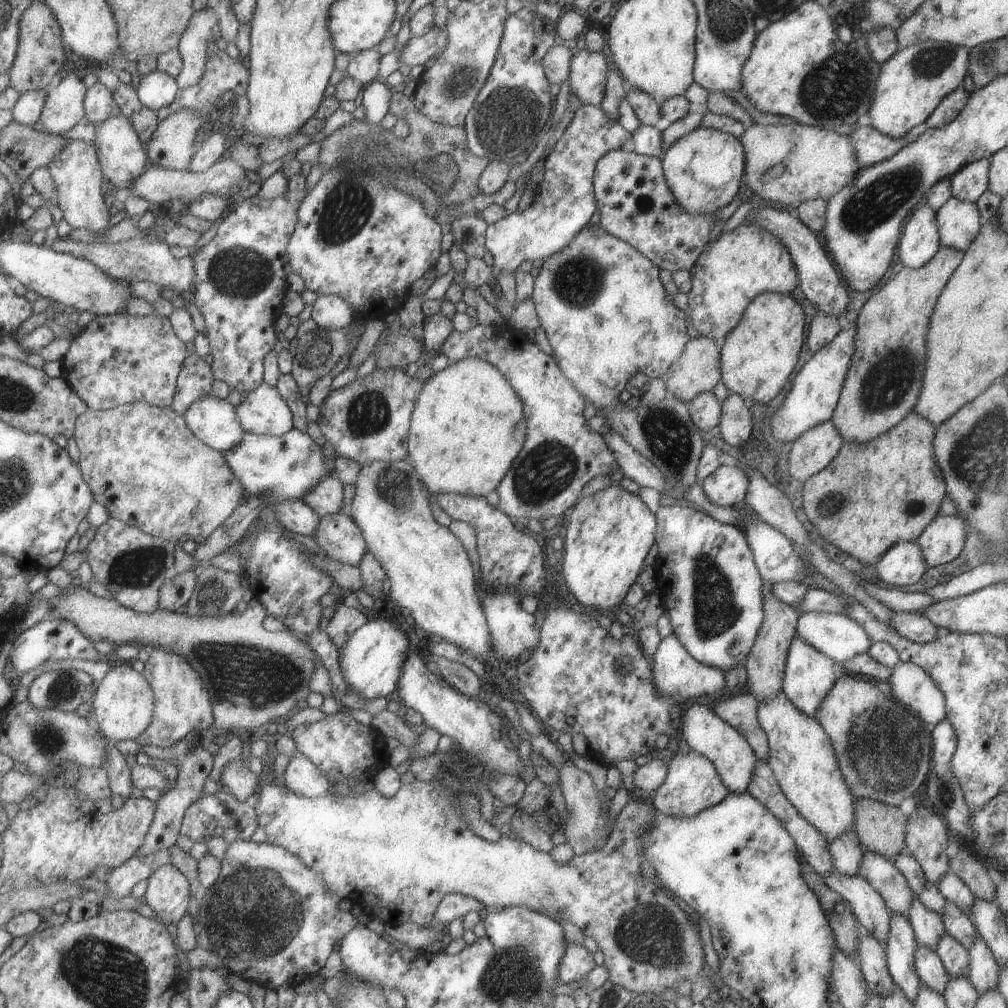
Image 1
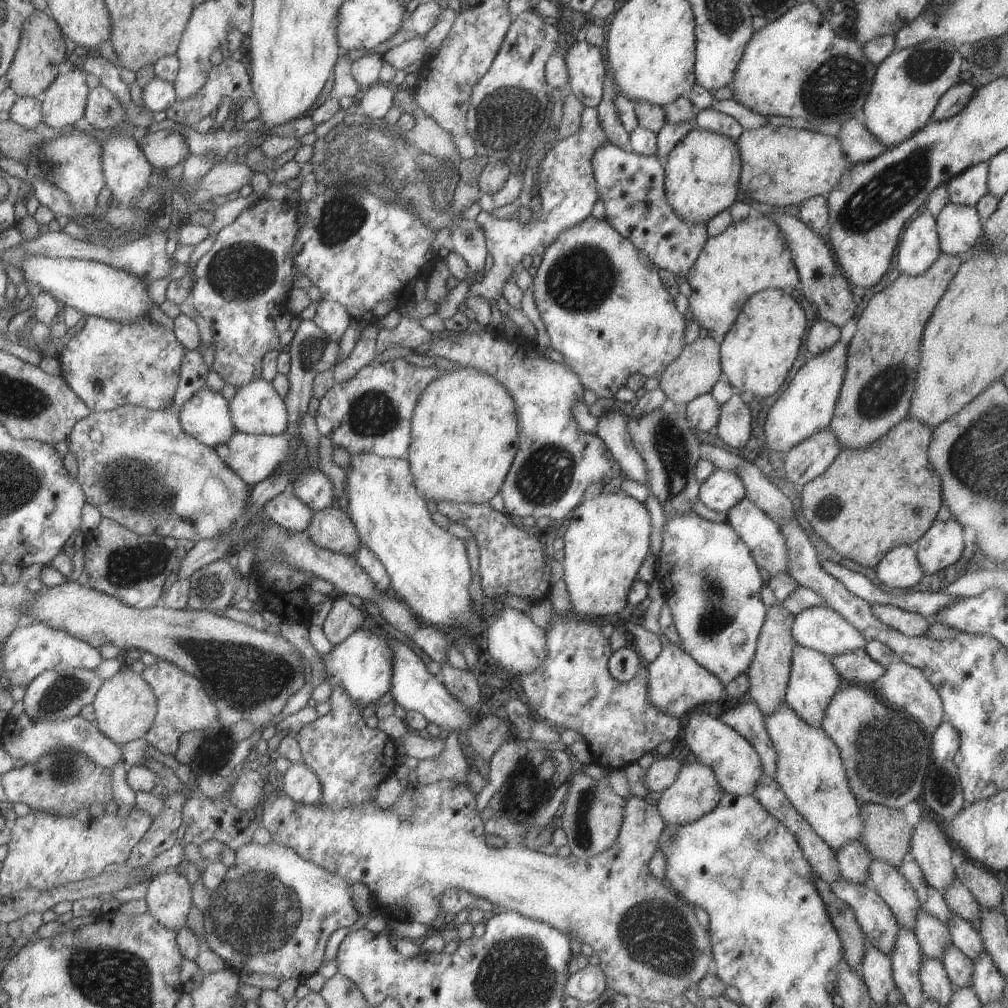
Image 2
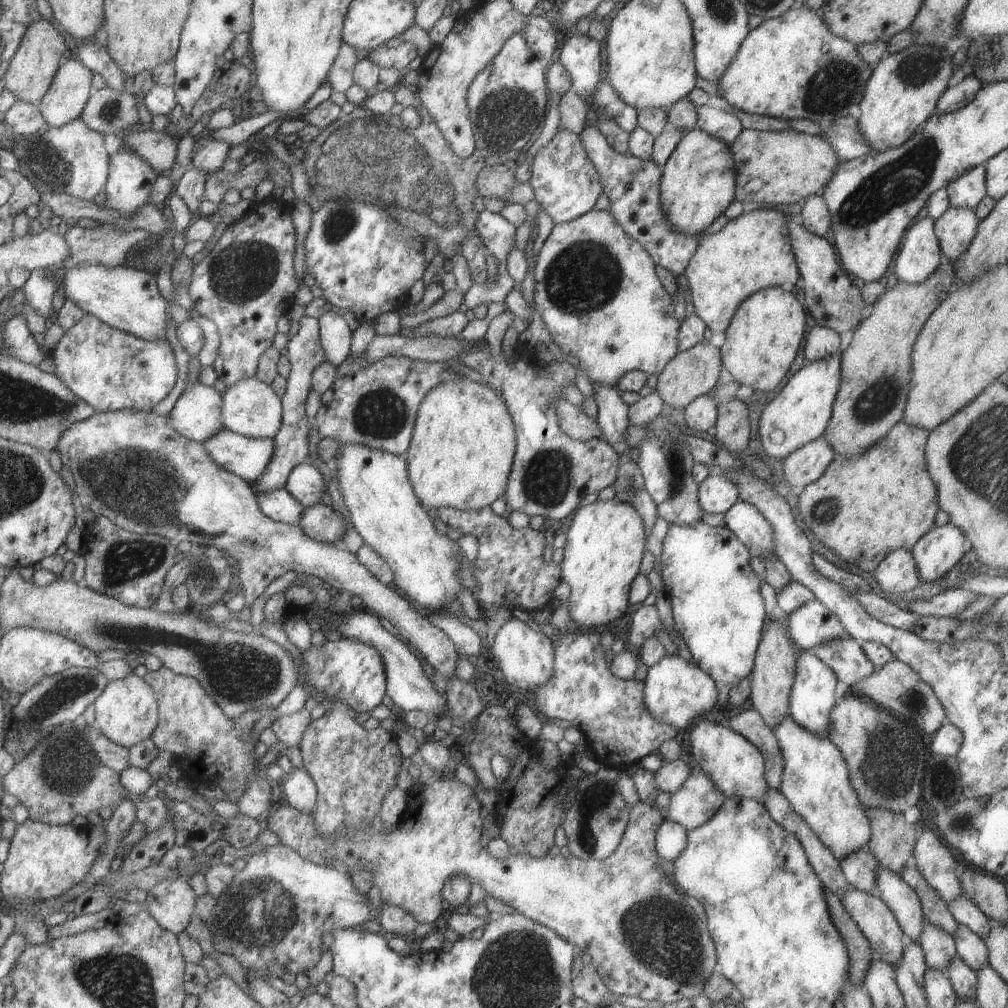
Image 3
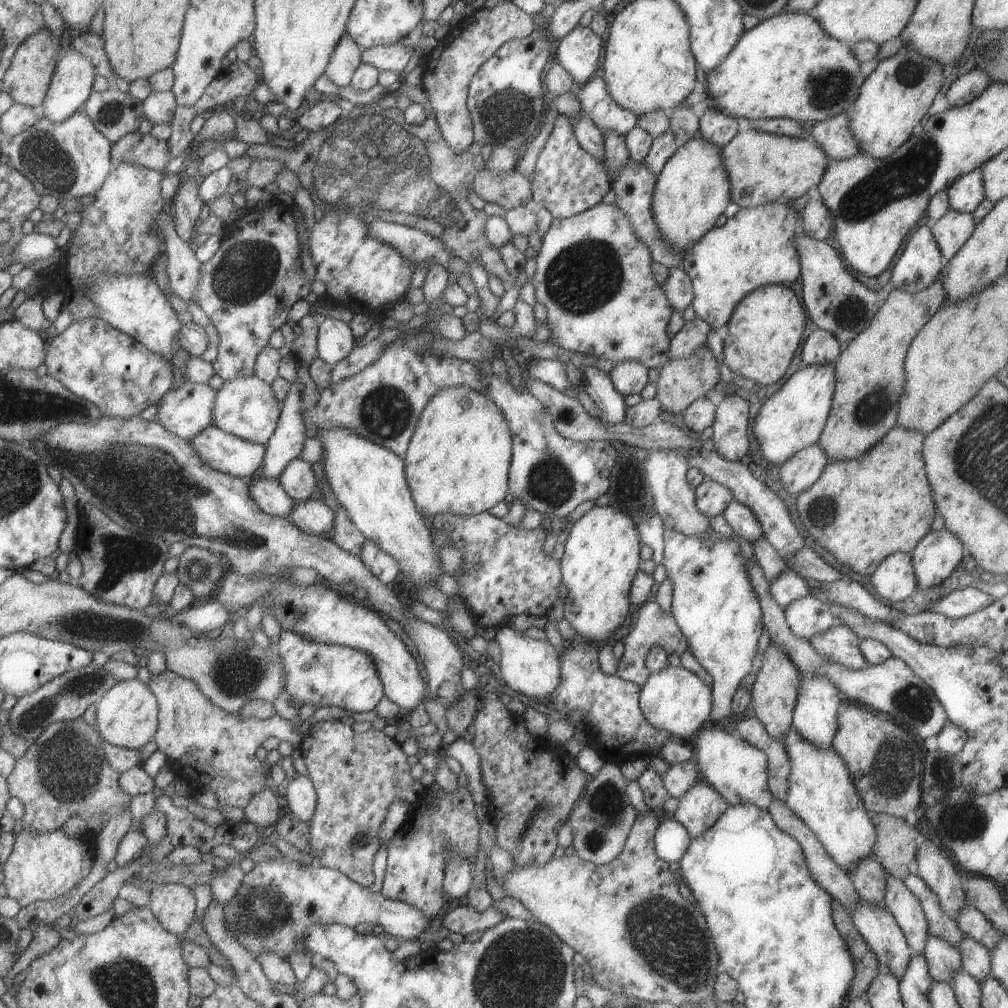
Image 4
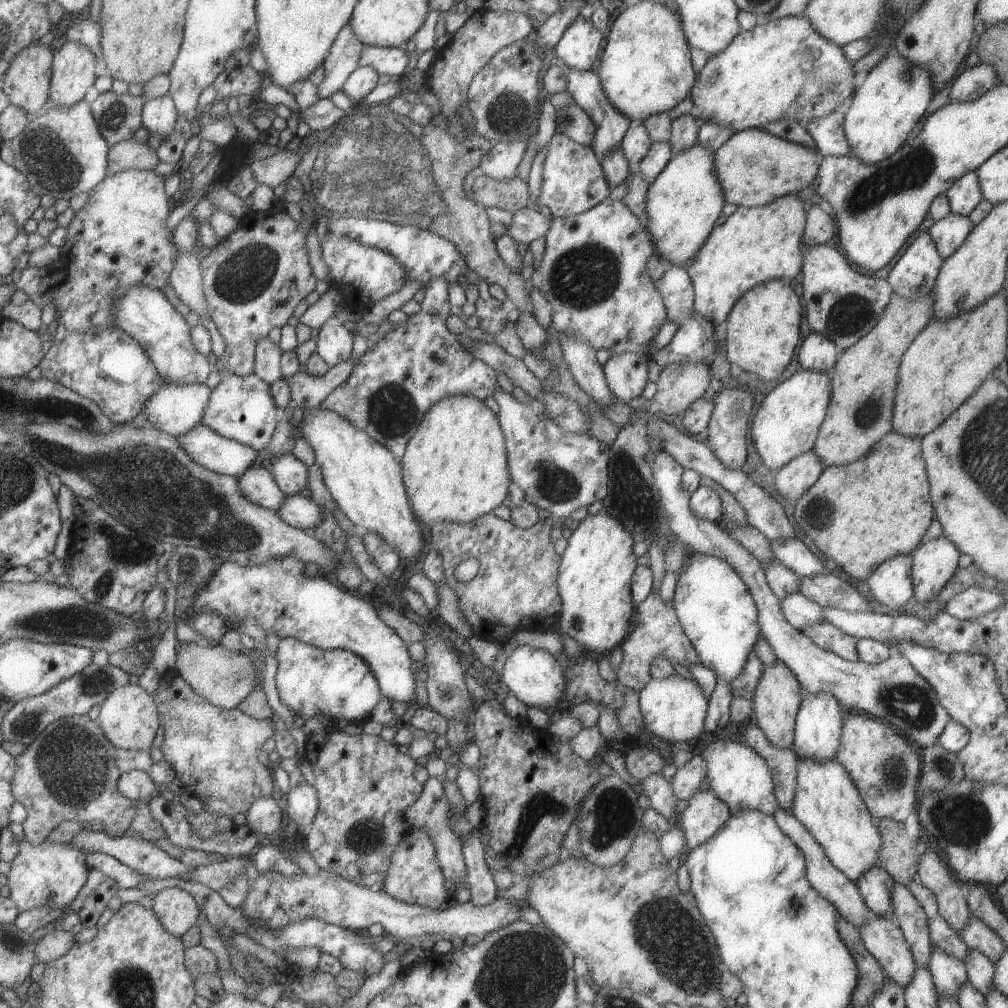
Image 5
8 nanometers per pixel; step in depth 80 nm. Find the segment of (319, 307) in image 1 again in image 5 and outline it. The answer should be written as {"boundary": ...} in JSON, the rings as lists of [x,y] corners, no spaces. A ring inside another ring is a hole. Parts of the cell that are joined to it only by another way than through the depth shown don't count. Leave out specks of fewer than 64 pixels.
{"boundary":[[[343,322],[337,326],[323,324],[318,331],[314,352],[329,367],[336,366],[350,357],[353,337]]]}

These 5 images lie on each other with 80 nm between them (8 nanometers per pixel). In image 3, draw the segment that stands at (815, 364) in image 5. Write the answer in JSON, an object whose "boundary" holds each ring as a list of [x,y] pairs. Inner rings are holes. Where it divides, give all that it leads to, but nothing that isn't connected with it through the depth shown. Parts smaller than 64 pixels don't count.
{"boundary":[[[815,325],[807,332],[803,354],[805,361],[812,362],[827,356],[840,355],[840,338],[837,332],[825,328],[825,326]]]}

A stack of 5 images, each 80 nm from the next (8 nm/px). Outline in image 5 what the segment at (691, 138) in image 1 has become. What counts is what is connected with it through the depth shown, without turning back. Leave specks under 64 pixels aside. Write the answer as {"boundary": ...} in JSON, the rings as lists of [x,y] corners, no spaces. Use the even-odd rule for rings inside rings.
{"boundary":[[[696,143],[673,155],[659,175],[648,184],[645,201],[646,232],[654,255],[659,256],[666,267],[674,265],[685,269],[707,240],[726,204],[715,172],[715,154]]]}

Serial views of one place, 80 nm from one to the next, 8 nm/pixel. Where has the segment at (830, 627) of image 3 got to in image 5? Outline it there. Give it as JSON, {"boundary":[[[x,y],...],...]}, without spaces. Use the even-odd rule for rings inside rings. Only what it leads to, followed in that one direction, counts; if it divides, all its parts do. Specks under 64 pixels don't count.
{"boundary":[[[793,592],[793,594],[787,594],[781,602],[779,602],[781,613],[785,618],[785,621],[792,627],[801,632],[801,628],[805,626],[811,626],[815,622],[823,622],[823,614],[821,610],[823,607],[819,607],[817,602],[805,598],[803,594],[799,592]]]}

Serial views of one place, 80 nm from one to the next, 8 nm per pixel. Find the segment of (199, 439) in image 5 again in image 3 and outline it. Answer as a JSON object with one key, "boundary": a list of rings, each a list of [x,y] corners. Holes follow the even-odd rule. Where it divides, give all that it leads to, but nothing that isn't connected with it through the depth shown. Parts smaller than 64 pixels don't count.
{"boundary":[[[225,428],[207,438],[202,446],[219,468],[249,483],[263,474],[275,450],[273,438],[248,438]]]}

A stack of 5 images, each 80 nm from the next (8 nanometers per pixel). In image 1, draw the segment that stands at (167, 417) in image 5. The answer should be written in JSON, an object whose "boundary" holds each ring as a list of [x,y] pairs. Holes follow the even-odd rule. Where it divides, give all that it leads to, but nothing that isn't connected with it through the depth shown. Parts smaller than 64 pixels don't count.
{"boundary":[[[211,394],[192,402],[182,417],[200,440],[220,453],[235,446],[245,433],[236,419],[234,406]]]}

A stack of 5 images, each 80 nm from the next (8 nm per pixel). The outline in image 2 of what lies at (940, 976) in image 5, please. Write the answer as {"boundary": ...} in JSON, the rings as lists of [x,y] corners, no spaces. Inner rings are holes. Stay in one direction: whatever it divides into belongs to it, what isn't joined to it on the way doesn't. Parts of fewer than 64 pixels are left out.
{"boundary":[[[917,908],[915,928],[912,932],[915,934],[922,956],[927,958],[941,961],[945,948],[949,948],[952,944],[947,925],[921,908]]]}

